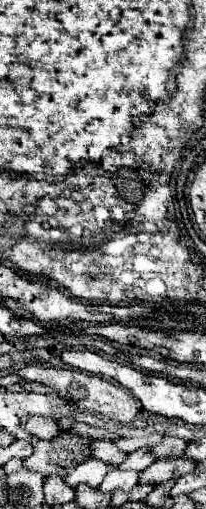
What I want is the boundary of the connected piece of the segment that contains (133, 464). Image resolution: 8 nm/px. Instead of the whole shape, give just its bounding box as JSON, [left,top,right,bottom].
[118,448,154,472]

